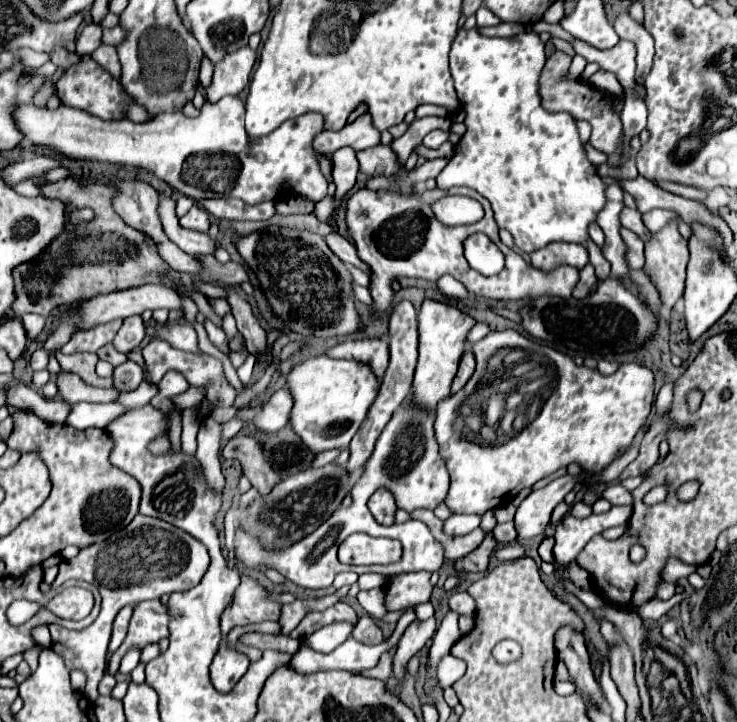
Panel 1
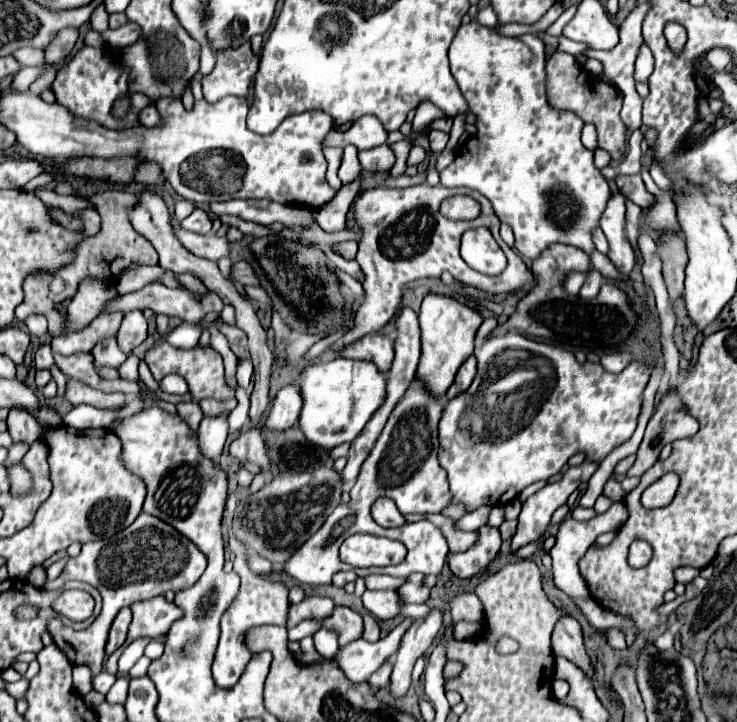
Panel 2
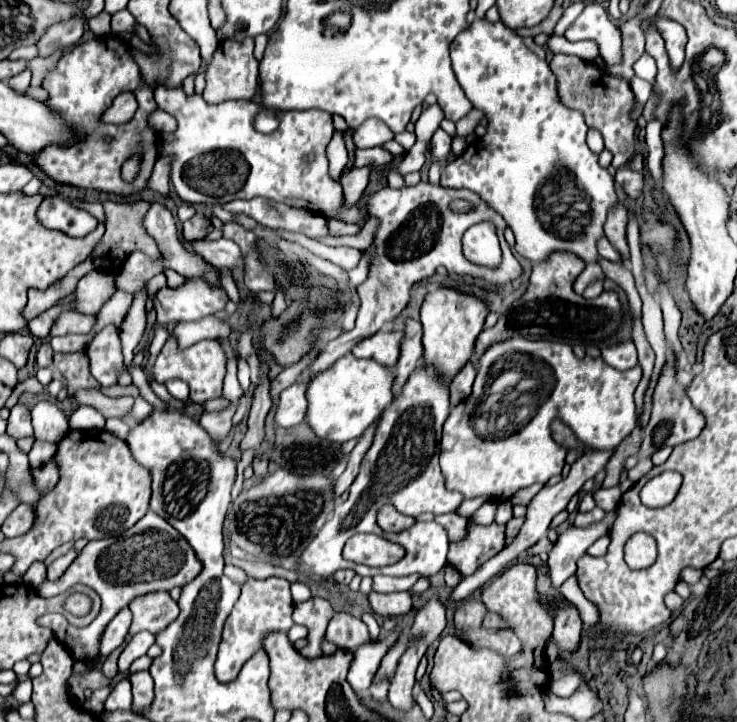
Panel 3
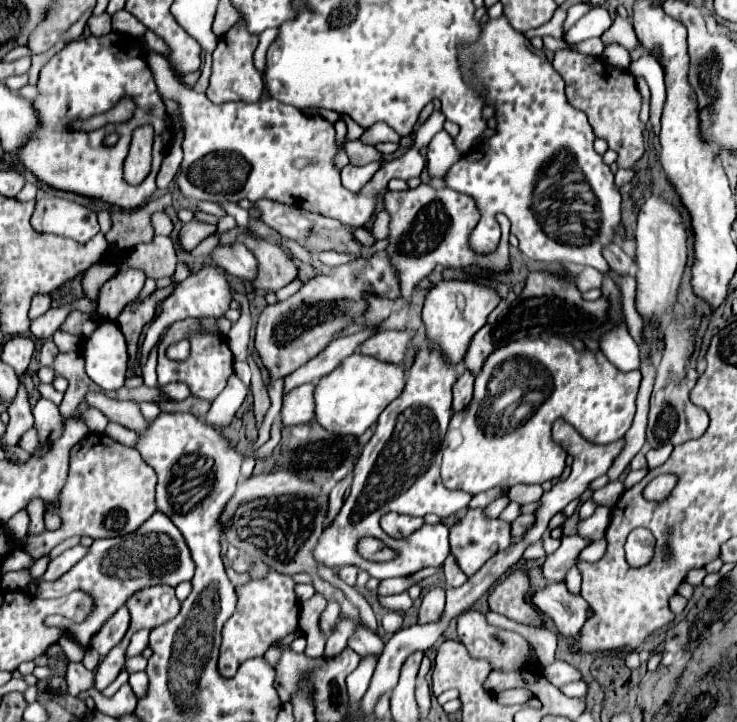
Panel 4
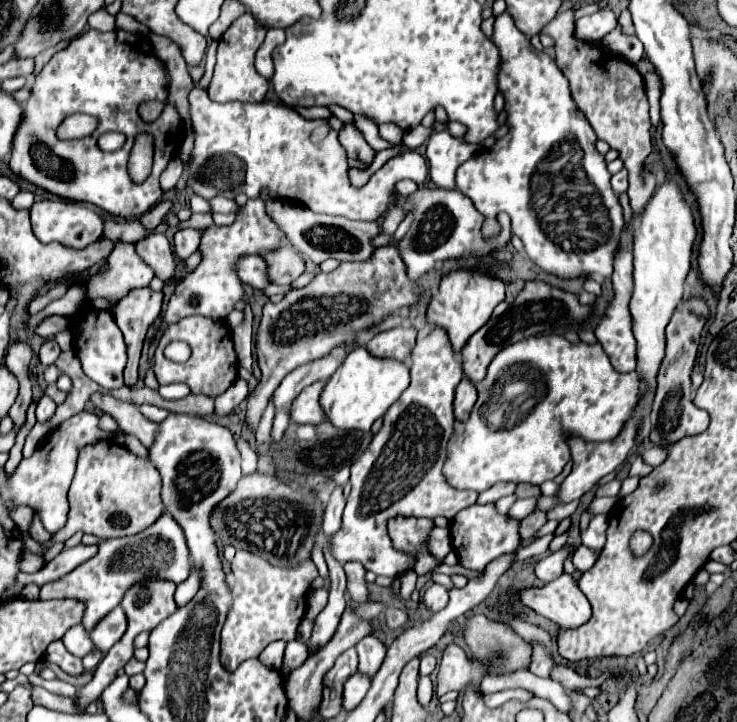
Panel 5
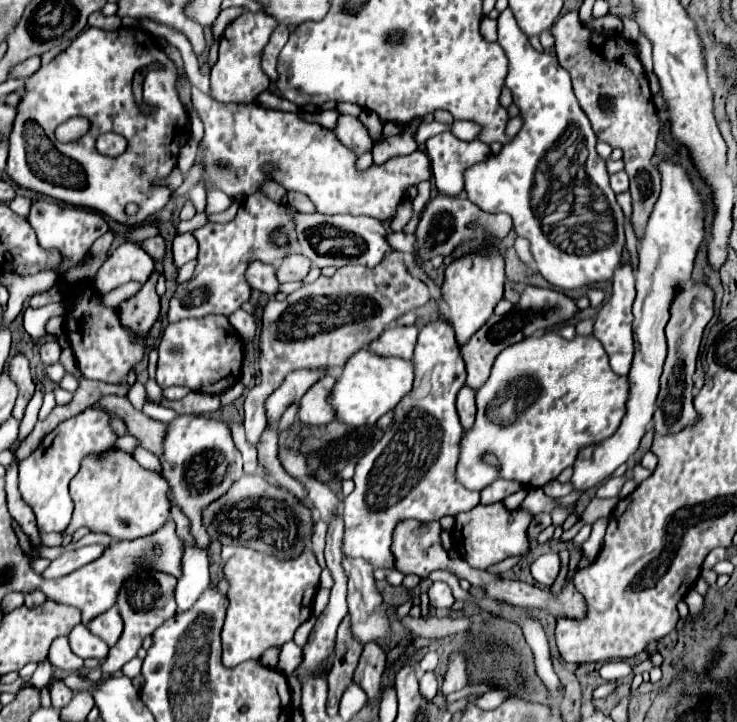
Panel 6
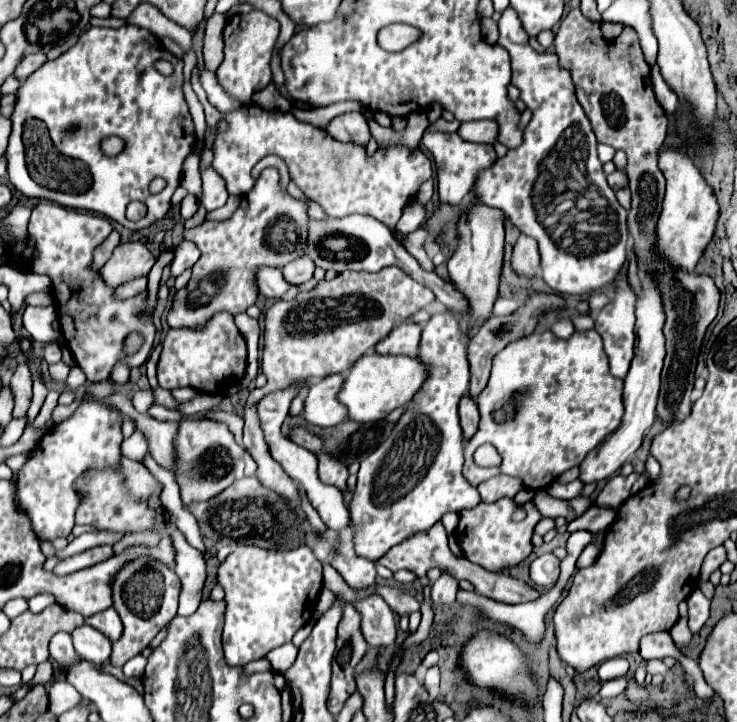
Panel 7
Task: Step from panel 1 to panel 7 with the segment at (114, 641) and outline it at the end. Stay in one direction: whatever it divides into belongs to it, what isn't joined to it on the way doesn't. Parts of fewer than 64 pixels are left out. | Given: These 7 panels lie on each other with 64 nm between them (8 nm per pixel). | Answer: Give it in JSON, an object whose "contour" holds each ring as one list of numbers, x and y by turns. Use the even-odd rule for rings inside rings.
{"contour":[[108,608,104,612,88,616,86,624,92,626,92,628,96,628,96,630,100,630,112,642,122,636,122,622,120,622,120,616,118,616,118,612,114,608]]}

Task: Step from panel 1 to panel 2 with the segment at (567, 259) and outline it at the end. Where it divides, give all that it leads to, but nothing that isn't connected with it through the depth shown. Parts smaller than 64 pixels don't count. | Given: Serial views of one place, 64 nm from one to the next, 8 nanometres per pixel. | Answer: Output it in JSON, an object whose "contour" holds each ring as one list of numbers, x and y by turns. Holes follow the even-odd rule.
{"contour":[[552,244,540,260,532,262,532,274,536,276,534,288,518,302,514,314,508,316,508,320,498,326,496,334,506,334,512,328,522,328,522,334,544,338,550,342,558,342,562,346,570,348,582,348,582,350,594,350,598,354,614,350,634,328,636,314,632,312,628,298,622,290,618,290,614,284,604,284,600,288,600,294,590,300,582,300,580,296,570,296,564,290,564,276,572,270,586,270,590,266,590,258,584,256,578,248,564,246,564,244],[574,300,574,302,572,302],[588,306,590,306,590,320,588,320]]}

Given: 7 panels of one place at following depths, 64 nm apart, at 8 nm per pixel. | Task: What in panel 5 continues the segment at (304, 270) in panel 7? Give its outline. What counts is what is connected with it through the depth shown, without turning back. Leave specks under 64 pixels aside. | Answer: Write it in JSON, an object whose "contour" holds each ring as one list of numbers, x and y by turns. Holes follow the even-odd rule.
{"contour":[[280,248,280,252,272,252,264,256,264,260,268,262,268,276,272,276,272,284,290,284,306,270,306,262,302,260,302,256,288,248]]}

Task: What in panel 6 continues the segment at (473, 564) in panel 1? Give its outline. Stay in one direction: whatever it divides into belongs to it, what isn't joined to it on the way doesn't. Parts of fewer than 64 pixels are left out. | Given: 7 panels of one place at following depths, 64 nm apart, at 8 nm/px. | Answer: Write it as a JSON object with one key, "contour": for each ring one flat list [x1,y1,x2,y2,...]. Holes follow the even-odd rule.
{"contour":[[504,502,494,504,478,504,476,508,468,512,460,512,456,516,456,526,452,530,452,542,454,550,460,558,464,558,468,564,476,568,490,568,506,558,512,556,526,556,530,552,530,540,528,540,528,526,534,520,530,512,520,510,518,514,512,514]]}

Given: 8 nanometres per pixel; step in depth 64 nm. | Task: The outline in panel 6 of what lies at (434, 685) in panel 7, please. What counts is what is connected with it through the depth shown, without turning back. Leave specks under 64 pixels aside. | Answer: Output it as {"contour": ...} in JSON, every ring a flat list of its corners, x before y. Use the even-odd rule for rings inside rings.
{"contour":[[426,672,420,680,420,692,424,698,432,700,439,691,438,680,436,680,436,674,434,672]]}

